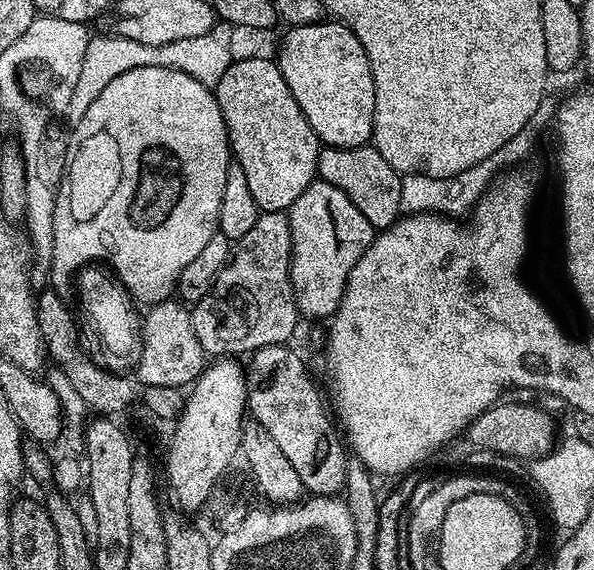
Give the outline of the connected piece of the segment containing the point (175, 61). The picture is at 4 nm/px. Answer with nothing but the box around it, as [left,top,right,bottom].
[64,23,234,125]

